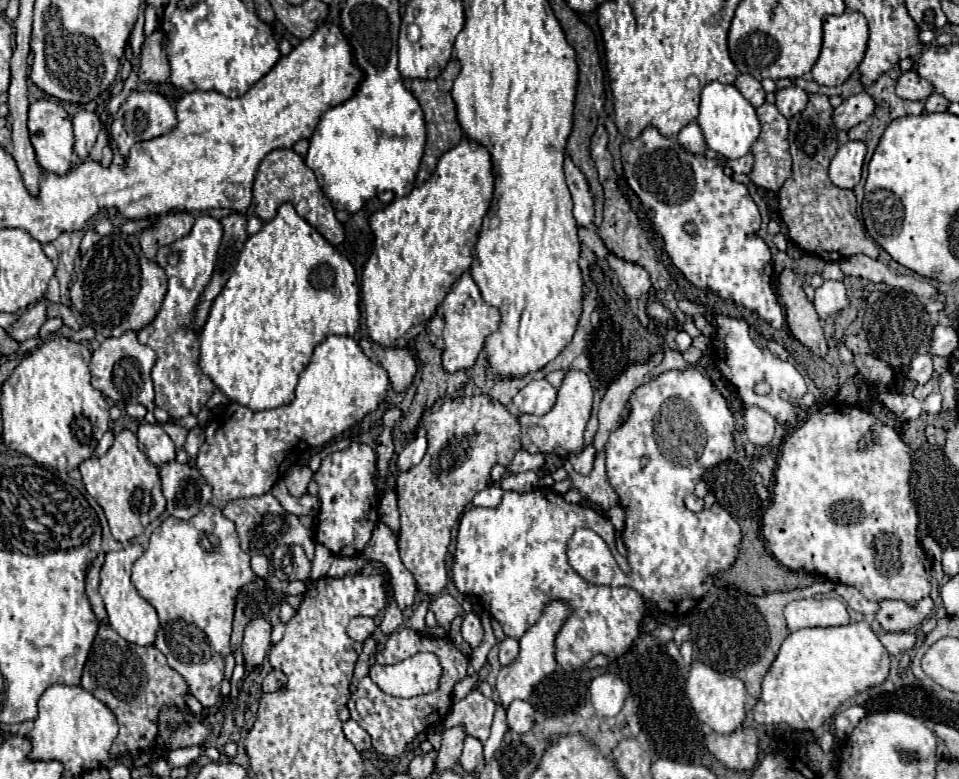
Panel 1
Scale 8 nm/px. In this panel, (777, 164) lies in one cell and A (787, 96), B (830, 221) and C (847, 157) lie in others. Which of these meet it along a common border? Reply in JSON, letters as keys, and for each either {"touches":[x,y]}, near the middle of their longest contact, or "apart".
{"A":{"touches":[779,112]},"B":{"touches":[790,156]},"C":"apart"}

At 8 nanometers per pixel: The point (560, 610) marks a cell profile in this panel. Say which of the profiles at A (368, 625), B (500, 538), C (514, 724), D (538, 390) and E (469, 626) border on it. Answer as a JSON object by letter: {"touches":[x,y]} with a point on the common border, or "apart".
{"A":"apart","B":{"touches":[557,630]},"C":{"touches":[516,699]},"D":"apart","E":"apart"}

